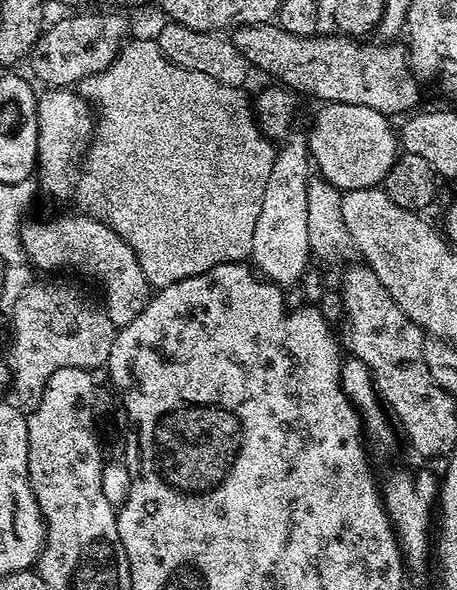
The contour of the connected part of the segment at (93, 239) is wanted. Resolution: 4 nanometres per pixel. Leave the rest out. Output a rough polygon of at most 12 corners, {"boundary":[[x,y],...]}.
{"boundary":[[95,217],[23,233],[41,269],[101,284],[111,323],[131,323],[151,286],[135,251]]}

